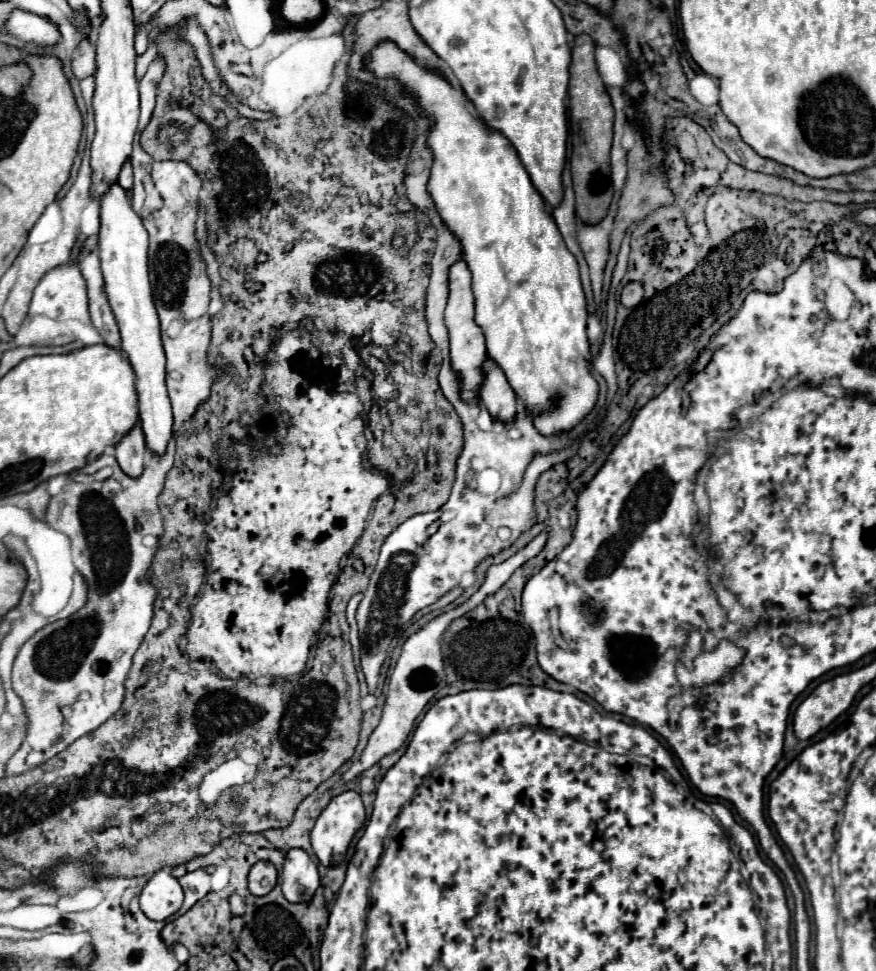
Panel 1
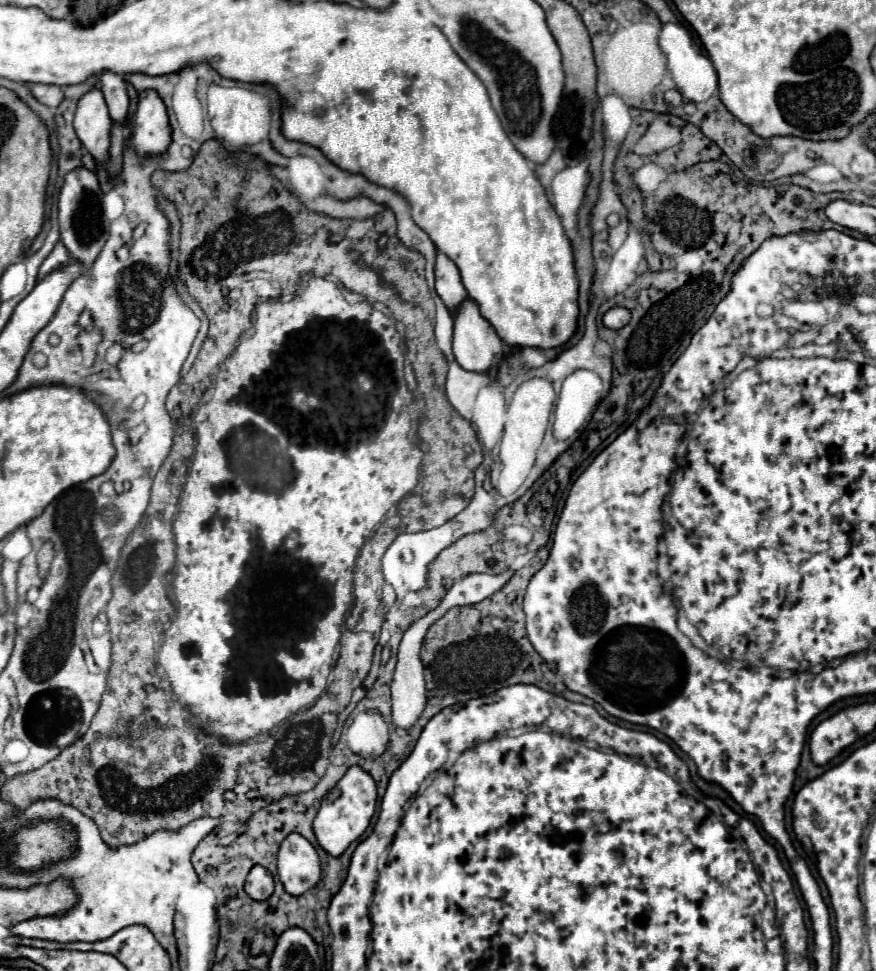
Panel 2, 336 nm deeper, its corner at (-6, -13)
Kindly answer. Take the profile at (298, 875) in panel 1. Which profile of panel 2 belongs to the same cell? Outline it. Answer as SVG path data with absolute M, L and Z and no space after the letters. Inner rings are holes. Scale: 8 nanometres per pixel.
M290 833L280 843L278 877L290 895L302 895L320 881L318 853L300 833Z

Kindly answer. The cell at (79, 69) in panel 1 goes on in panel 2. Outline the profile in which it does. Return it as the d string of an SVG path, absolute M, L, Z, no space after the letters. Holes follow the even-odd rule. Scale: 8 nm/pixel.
M30 83L28 85L30 93L44 105L48 107L58 107L60 101L64 99L64 91L56 85L42 85L42 83Z

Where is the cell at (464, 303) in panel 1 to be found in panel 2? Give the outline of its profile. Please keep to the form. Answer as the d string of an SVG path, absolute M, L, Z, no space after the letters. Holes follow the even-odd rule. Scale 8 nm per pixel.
M440 251L436 255L436 293L442 297L444 305L450 311L454 311L456 305L460 305L468 297L456 263Z

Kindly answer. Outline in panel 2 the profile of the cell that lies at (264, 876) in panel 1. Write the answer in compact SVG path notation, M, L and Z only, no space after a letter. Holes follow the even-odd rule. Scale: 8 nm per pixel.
M256 865L246 877L246 893L256 901L266 901L274 893L274 879L268 869Z

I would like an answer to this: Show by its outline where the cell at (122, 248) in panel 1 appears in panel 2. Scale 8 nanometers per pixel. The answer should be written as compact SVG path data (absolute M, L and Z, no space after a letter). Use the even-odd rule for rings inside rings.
M92 87L78 99L74 113L74 129L78 139L86 145L86 149L96 161L108 159L110 125L112 119L108 115L104 95L98 87Z

